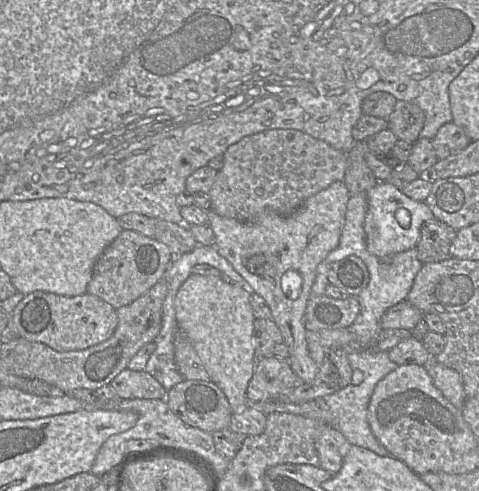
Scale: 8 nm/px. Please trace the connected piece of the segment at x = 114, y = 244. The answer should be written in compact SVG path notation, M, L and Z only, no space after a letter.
M122 229L95 262L87 292L101 298L114 309L128 305L164 277L172 257L169 247L159 240L134 230Z

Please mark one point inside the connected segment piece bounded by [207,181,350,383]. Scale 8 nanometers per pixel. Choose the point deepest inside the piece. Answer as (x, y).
(278, 256)

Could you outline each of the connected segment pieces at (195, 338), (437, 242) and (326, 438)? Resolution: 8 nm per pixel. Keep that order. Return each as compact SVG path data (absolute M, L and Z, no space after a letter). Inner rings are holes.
M191 274L175 295L174 309L178 331L191 342L210 381L224 393L232 414L241 413L248 407L247 387L256 366L250 294L224 277Z
M436 218L425 222L416 246L418 259L425 264L450 258L450 247L456 235L456 230Z
M330 425L321 426L321 433L316 441L319 467L332 474L338 473L350 445L339 430Z

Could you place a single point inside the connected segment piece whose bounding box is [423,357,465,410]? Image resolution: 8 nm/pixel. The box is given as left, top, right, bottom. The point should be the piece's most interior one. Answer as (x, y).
(447, 380)

